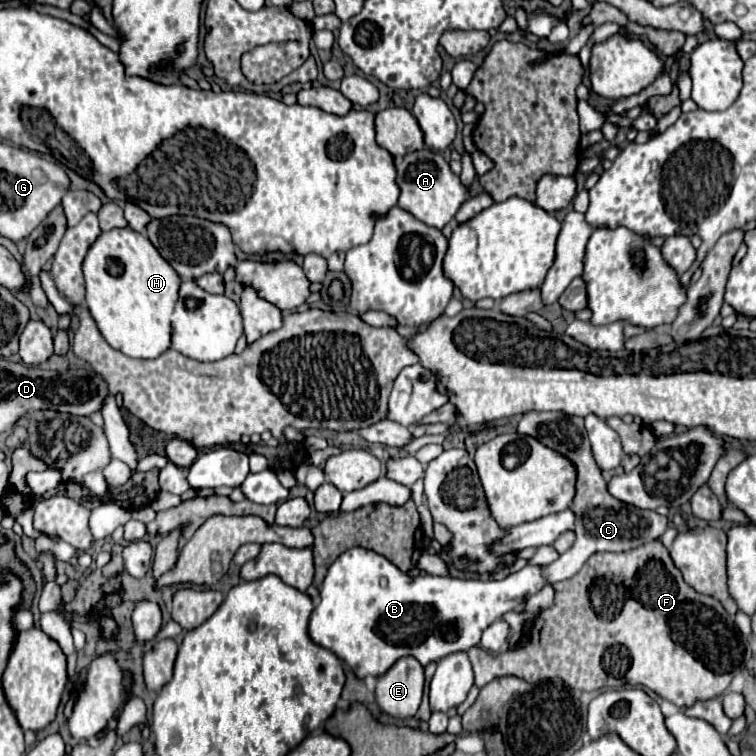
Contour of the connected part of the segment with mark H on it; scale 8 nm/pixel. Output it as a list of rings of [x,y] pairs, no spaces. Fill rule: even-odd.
[[[115,228],[103,232],[85,256],[83,274],[87,284],[87,308],[97,322],[103,338],[115,350],[123,352],[129,358],[157,358],[171,348],[171,316],[179,298],[181,278],[143,234],[131,228]]]

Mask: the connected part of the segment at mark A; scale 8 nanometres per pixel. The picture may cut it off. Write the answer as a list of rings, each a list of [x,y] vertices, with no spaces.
[[[429,148],[411,152],[401,160],[397,158],[397,184],[401,188],[399,206],[411,212],[417,220],[439,230],[453,220],[461,204],[469,198],[469,188],[461,182],[457,174],[451,172],[449,162],[439,152],[431,152]]]

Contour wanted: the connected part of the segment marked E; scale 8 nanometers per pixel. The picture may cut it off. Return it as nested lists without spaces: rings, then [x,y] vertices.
[[[403,656],[377,678],[377,704],[383,712],[397,718],[415,716],[423,698],[423,684],[421,662],[413,656]]]

